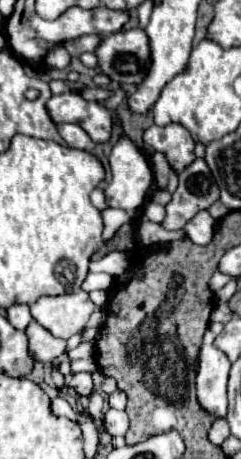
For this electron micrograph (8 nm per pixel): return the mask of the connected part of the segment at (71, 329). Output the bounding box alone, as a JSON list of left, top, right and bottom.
[30,291,96,339]

